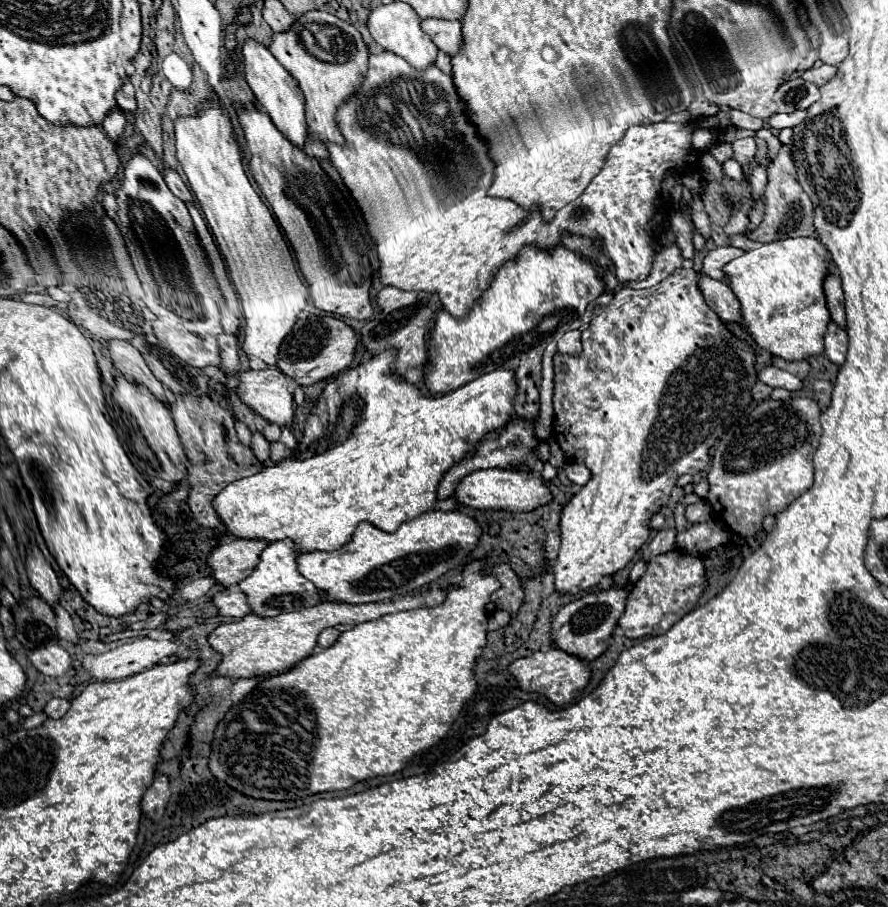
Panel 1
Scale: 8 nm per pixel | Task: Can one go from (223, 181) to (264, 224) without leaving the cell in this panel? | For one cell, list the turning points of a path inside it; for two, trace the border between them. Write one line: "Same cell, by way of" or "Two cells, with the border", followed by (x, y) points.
Same cell, by way of (227, 191), (247, 194)

